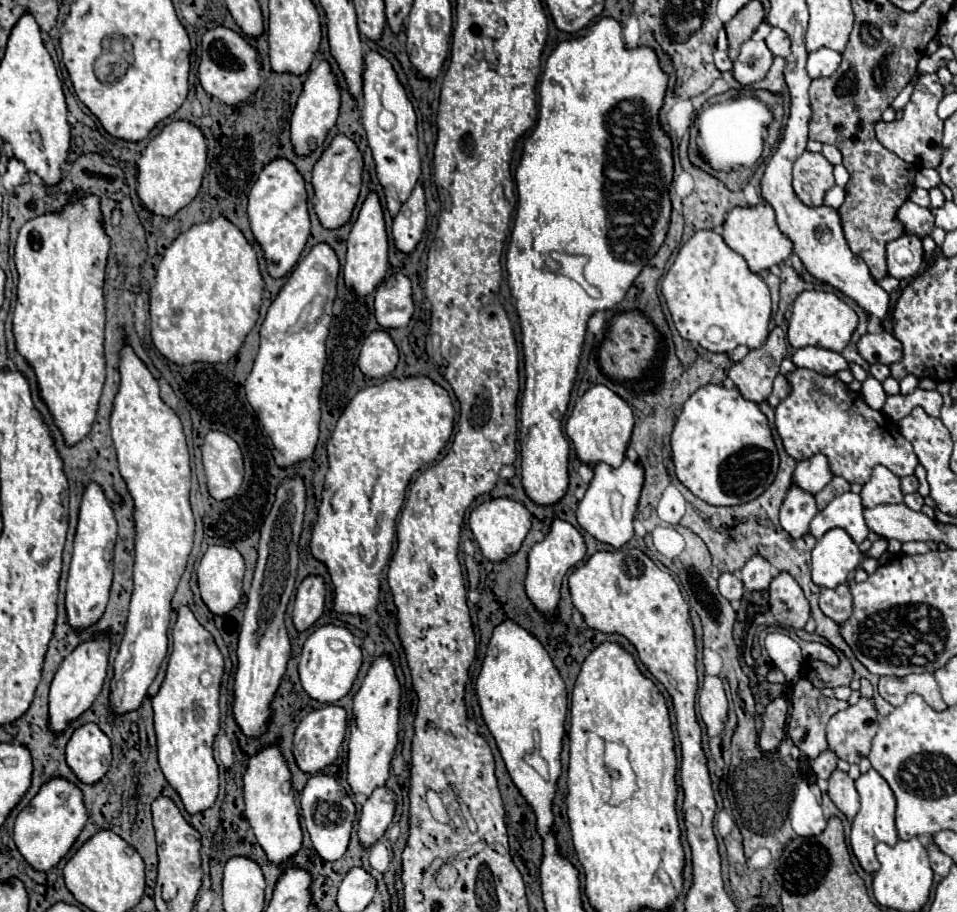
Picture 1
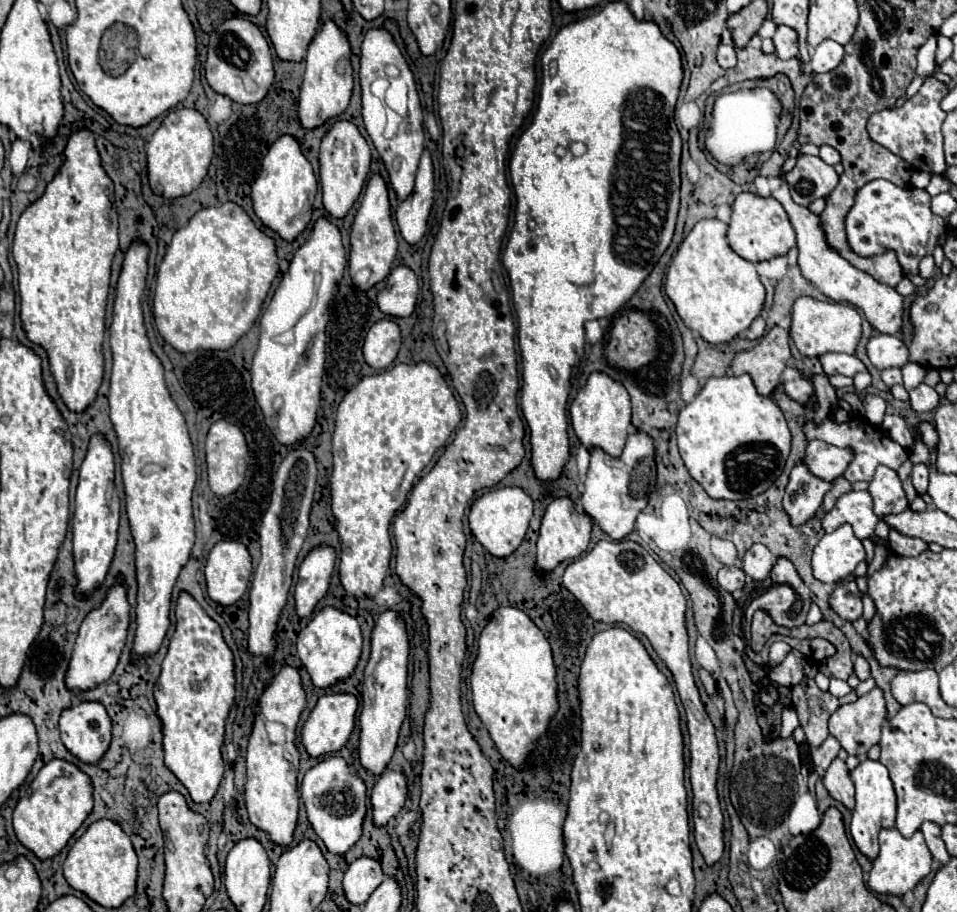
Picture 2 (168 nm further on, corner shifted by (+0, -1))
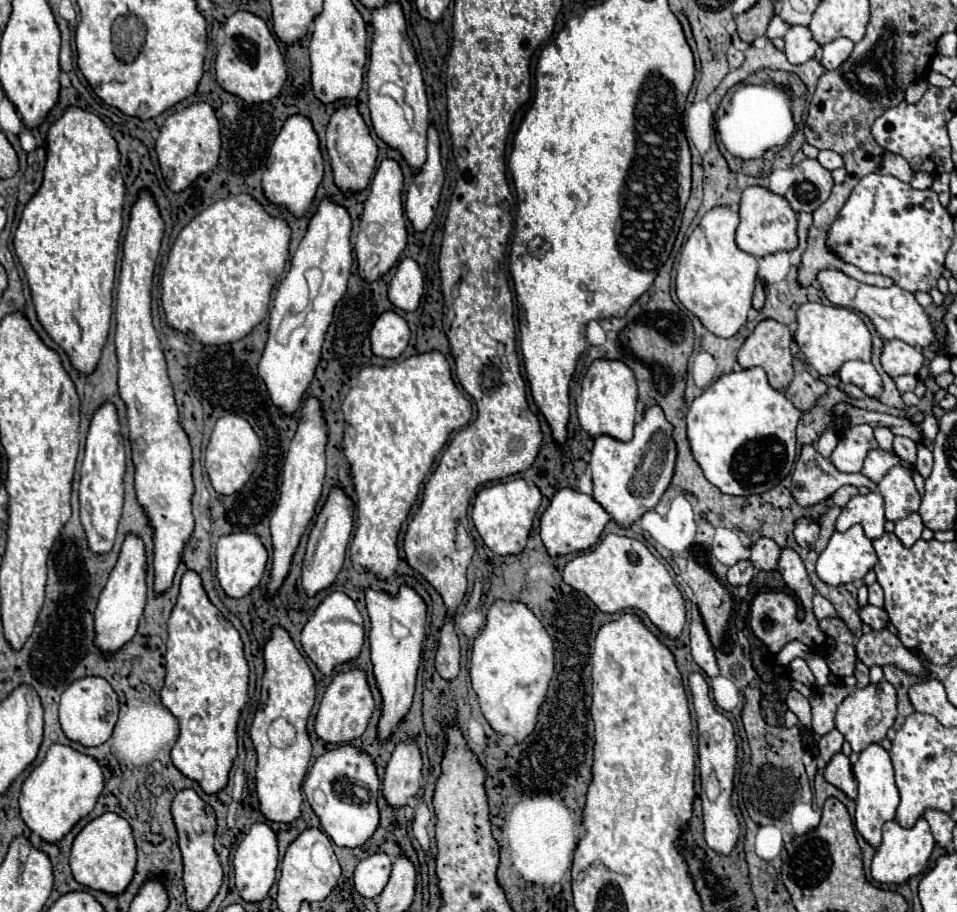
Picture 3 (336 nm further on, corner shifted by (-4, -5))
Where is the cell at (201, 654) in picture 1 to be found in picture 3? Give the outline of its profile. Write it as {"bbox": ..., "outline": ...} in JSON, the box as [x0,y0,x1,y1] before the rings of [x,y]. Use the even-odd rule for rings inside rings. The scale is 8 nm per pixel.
{"bbox":[162,569,248,793],"outline":[[[188,569],[182,575],[180,595],[168,619],[166,641],[166,681],[162,687],[162,703],[172,711],[180,723],[180,737],[172,747],[172,763],[190,779],[198,781],[206,793],[218,793],[228,783],[228,771],[236,759],[238,747],[238,719],[248,703],[248,663],[244,657],[244,645],[234,625],[210,603],[202,579],[196,571]]]}

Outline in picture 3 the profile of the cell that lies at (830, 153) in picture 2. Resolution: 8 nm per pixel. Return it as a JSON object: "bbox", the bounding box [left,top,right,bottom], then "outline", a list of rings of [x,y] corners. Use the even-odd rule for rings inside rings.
{"bbox":[818,151,844,171],"outline":[[[820,151],[818,161],[820,161],[820,165],[826,167],[828,171],[834,171],[834,169],[838,169],[838,167],[844,167],[842,157],[840,157],[838,153],[834,153],[834,151]]]}

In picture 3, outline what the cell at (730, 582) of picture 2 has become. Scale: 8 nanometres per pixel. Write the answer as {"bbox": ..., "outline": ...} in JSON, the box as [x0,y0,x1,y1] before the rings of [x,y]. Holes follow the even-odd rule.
{"bbox":[728,561,754,585],"outline":[[[738,561],[736,565],[732,565],[730,569],[728,569],[728,581],[732,583],[732,585],[748,585],[750,583],[750,579],[754,577],[754,565],[750,563],[750,561]]]}

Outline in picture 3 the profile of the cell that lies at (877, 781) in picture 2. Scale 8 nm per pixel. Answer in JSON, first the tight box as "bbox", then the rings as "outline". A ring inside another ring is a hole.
{"bbox":[852,743,900,849],"outline":[[[870,743],[852,765],[854,777],[858,781],[858,797],[856,797],[856,829],[858,833],[876,849],[882,843],[882,825],[896,815],[896,807],[900,803],[898,789],[894,783],[894,769],[890,761],[890,753],[880,743]]]}

